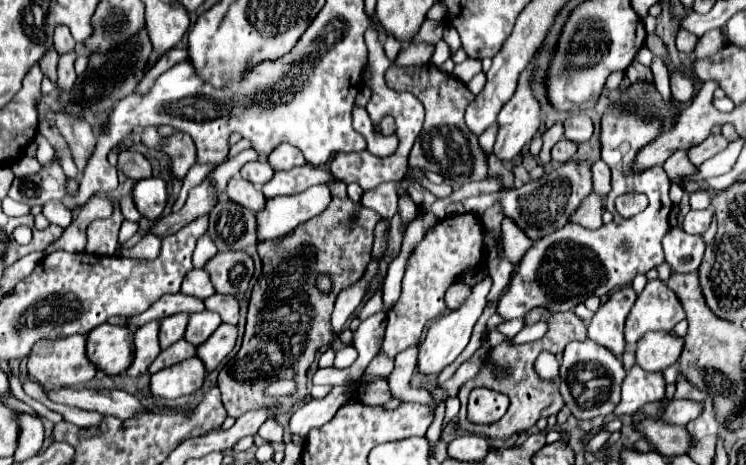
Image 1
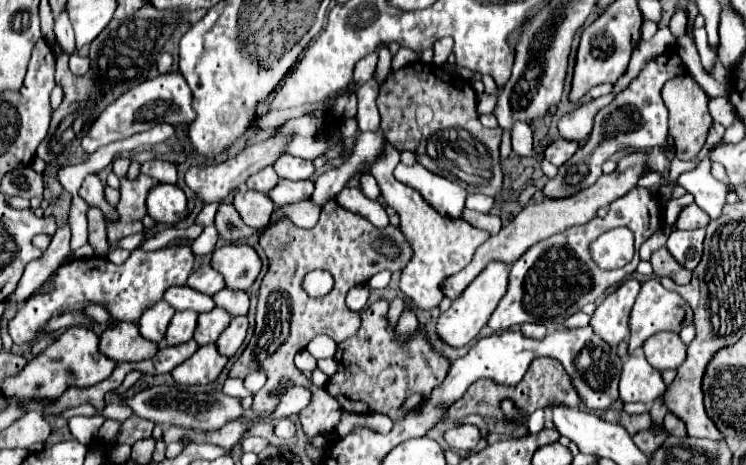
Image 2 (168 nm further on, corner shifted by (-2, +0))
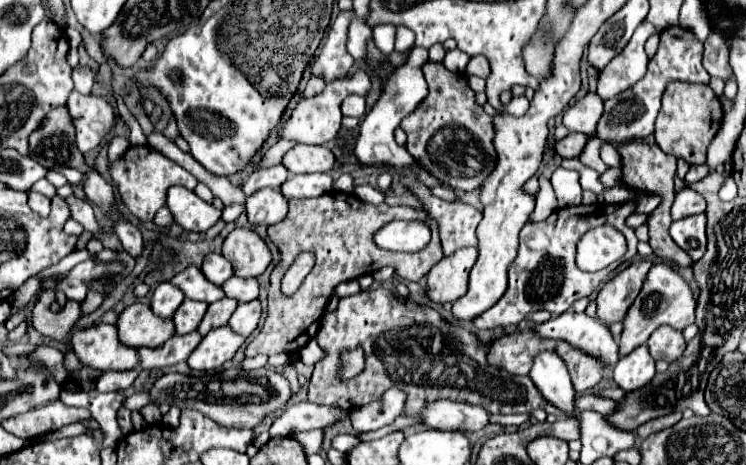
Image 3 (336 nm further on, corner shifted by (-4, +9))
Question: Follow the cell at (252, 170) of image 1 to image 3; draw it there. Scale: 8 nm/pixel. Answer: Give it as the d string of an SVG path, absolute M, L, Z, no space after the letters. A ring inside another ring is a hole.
M276 165L276 167L268 167L268 169L258 169L254 171L242 185L242 191L246 197L250 197L252 193L256 193L258 189L270 187L270 189L280 189L282 183L288 179L288 171L284 165Z

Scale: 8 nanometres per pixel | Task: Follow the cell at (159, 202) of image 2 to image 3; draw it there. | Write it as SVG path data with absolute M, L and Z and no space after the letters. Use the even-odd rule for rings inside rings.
M170 187L168 207L176 223L186 231L204 233L220 221L220 211L212 203L202 201L194 191L188 191L184 187Z

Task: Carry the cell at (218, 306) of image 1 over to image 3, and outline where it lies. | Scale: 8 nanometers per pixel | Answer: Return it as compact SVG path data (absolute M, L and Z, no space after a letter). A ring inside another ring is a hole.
M230 277L230 279L222 285L222 289L224 289L224 293L226 293L228 297L238 299L240 303L258 299L258 281L256 281L256 279Z

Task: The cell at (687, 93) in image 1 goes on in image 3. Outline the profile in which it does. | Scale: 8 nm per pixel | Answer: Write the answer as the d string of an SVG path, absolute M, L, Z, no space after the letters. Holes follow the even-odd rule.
M670 83L662 97L662 109L656 117L656 143L662 151L684 159L688 165L702 165L706 149L722 123L724 109L710 87L694 83Z

